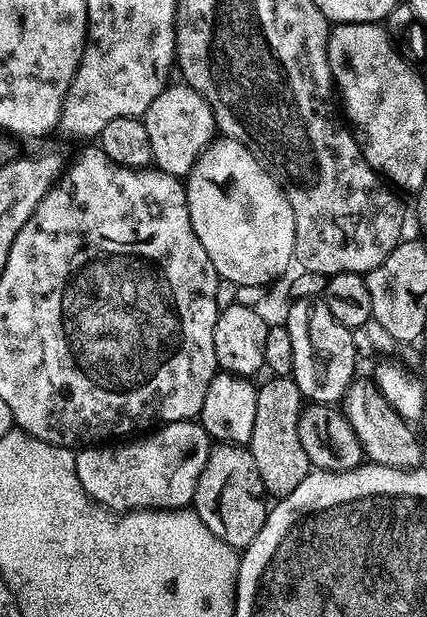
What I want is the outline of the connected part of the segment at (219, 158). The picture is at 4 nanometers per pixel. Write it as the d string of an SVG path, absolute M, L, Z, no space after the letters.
M215 138L194 162L194 168L185 176L184 186L192 229L196 237L200 237L204 253L208 253L212 265L225 282L227 279L235 288L256 286L262 289L285 273L294 259L292 205L288 205L288 197L284 197L277 181L262 168L260 161L256 161L249 147L240 145L240 141L235 139Z

